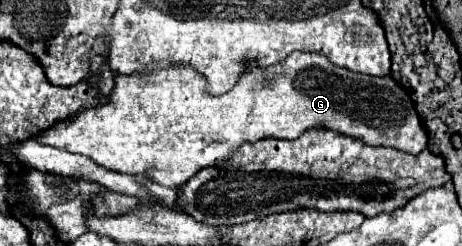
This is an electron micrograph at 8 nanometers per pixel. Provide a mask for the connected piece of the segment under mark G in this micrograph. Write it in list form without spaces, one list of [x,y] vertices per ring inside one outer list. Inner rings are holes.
[[[295,51],[285,61],[275,63],[265,69],[249,69],[239,75],[235,87],[219,97],[207,93],[207,81],[201,73],[195,73],[189,65],[167,65],[153,67],[143,73],[113,77],[113,89],[107,95],[107,103],[81,109],[71,121],[55,121],[53,127],[37,133],[33,139],[65,149],[69,153],[85,155],[95,163],[127,173],[143,175],[163,187],[185,185],[199,169],[221,165],[231,153],[235,153],[243,143],[255,143],[259,139],[297,139],[309,129],[331,129],[347,137],[359,139],[365,145],[393,147],[407,153],[421,153],[427,147],[427,133],[421,127],[419,115],[409,93],[393,77],[371,77],[363,73],[353,73],[343,67],[331,65],[331,61],[319,53]]]

